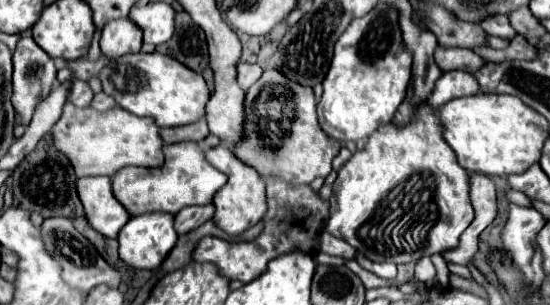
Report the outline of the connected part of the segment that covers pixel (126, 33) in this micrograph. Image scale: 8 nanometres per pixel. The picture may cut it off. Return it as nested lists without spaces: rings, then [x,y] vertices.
[[[130,17],[112,19],[102,29],[100,49],[106,57],[118,59],[126,53],[138,53],[142,47],[142,31]]]

